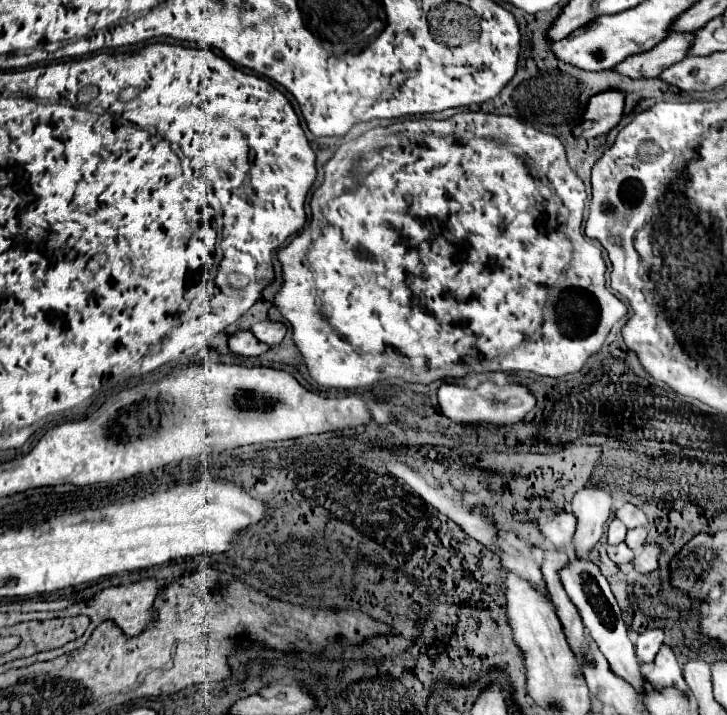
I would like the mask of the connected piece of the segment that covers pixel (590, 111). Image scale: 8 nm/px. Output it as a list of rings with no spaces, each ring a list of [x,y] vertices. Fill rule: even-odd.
[[[604,91],[592,97],[584,109],[584,115],[574,125],[572,135],[584,141],[608,135],[620,123],[622,107],[624,107],[624,93],[620,91]]]

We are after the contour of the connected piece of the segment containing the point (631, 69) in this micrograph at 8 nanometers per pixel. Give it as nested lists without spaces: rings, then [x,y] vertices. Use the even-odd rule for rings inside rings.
[[[670,33],[664,41],[652,47],[652,51],[630,55],[622,63],[618,63],[612,71],[624,77],[632,77],[632,79],[658,77],[666,67],[686,57],[692,39],[694,39],[694,33]]]

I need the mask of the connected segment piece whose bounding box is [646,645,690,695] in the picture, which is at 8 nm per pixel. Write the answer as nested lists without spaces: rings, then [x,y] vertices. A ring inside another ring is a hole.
[[[662,645],[662,649],[658,651],[650,671],[646,671],[646,679],[648,683],[652,683],[652,687],[676,687],[684,691],[684,695],[690,695],[676,655],[666,645]]]

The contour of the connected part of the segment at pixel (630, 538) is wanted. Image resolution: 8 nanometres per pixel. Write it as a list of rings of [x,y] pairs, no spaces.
[[[646,527],[630,529],[628,535],[626,535],[626,545],[628,545],[630,549],[640,549],[640,547],[646,543],[646,535],[648,535],[648,529],[646,529]]]

